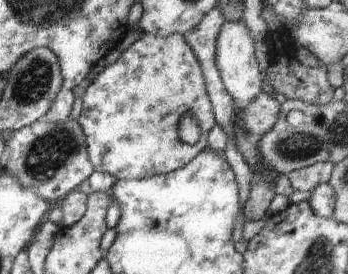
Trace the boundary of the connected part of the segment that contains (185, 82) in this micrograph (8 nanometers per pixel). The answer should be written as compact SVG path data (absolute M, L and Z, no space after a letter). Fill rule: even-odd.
M143 33L141 39L134 41L125 51L123 51L122 56L114 64L108 64L103 71L95 76L93 83L79 93L83 98L82 111L76 120L79 122L83 133L86 135L89 161L94 167L95 172L109 174L116 180L140 180L143 178L152 178L181 169L192 159L195 159L195 156L199 152L204 151L205 147L208 145L207 134L216 124L212 105L208 93L206 92L201 66L194 56L192 49L189 47L189 44L185 41L184 35L173 34L164 38L158 38L157 36ZM185 114L191 114L195 118L201 132L199 141L194 143L193 146L188 143L183 143L178 136L178 121L179 118Z

